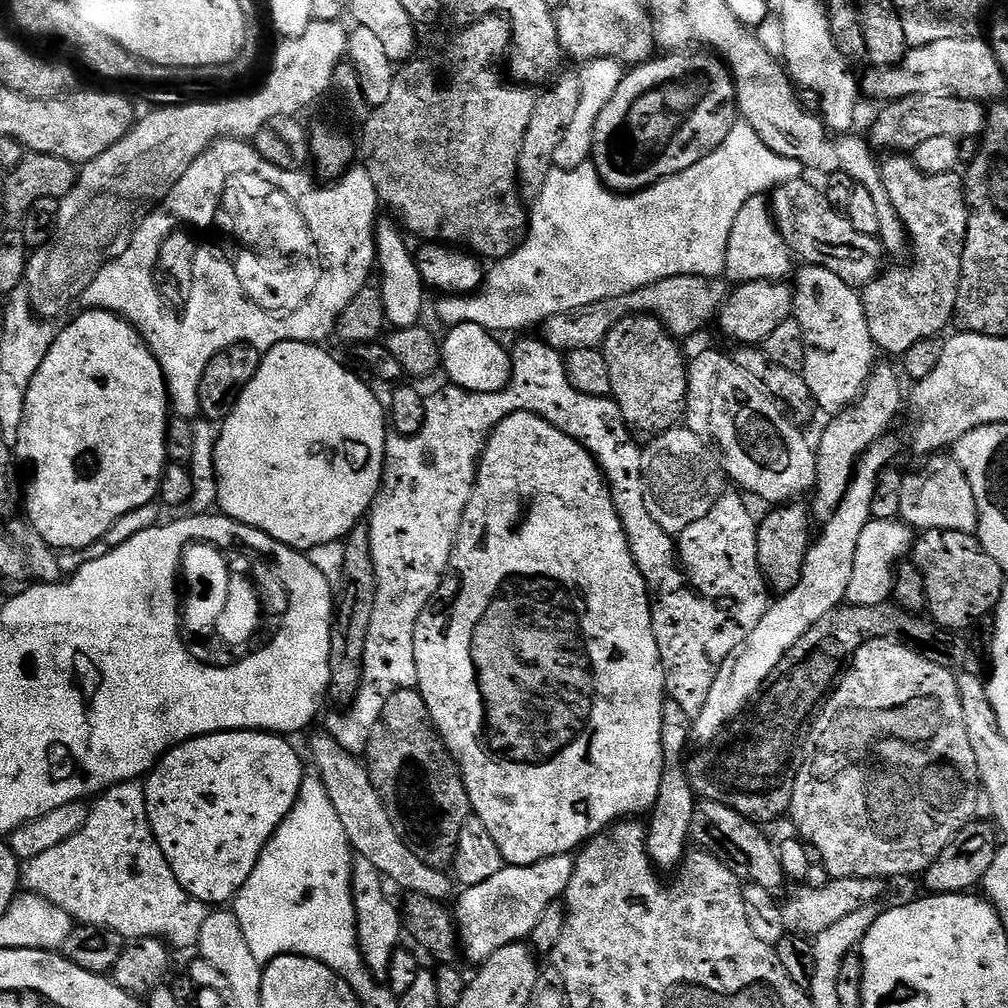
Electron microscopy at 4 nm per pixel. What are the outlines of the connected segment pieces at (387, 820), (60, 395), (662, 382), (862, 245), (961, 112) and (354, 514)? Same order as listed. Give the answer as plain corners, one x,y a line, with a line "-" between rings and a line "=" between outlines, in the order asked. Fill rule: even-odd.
321,734
312,740
312,760
316,763
315,775
319,776
322,786
326,786
326,794
330,794
330,802
334,804
334,810
346,830
346,838
352,843
353,853
376,866
385,881
393,880
398,887
404,888
405,893
424,895
434,901
447,901
447,896
451,894
452,888
454,889
453,877
447,871
426,866
426,862
422,862
422,858
418,858
418,854
414,854
410,850
410,846
406,846
406,842
393,826
390,814
386,810
378,790
374,790
374,786
370,782
367,767
361,761
359,764
344,748
347,747
341,741
335,740
333,736
327,734
=
101,308
81,311
81,316
76,316
69,322
65,328
61,327
56,333
54,342
50,346
50,350
46,354
46,358
42,358
42,366
38,366
38,374
34,374
34,378
30,382
30,386
26,390
26,402
24,403
24,413
22,414
22,426
18,434
18,442
14,446
14,456
17,461
25,460
26,463
32,464
32,481
28,484
28,497
23,497
22,504
28,507
27,523
37,534
43,538
54,550
67,550
73,552
79,548
90,546
94,542
105,539
107,532
124,514
129,514
132,510
153,503
160,495
160,483
162,482
162,474
168,467
170,461
168,459
168,451
166,450
166,434
168,433
168,422
170,419
170,401
168,398
168,387
166,386
166,378
162,374
162,366
158,366
158,358
154,358
154,354
150,350
150,346
146,346
146,342
138,334
138,330
128,320
123,320
121,316
116,316
112,312
103,312
=
628,316
610,330
601,344
609,367
611,397
619,406
629,431
639,439
649,440
668,432
687,413
688,360
677,344
661,321
652,316
=
803,177
773,189
770,207
783,240
797,259
802,258
803,263
820,265
830,270
830,274
838,274
842,282
857,290
875,280
885,267
886,253
879,239
858,234
858,230
850,226
847,215
830,206
824,192
816,190
=
904,96
883,105
872,124
870,144
884,154
910,154
929,138
954,138
962,141
979,137
984,131
986,108
981,101
953,96
=
282,342
267,349
256,365
254,378
246,387
241,388
240,397
232,405
230,415
223,417
220,437
216,440
216,496
220,499
219,511
236,520
264,532
270,538
305,554
322,542
343,541
356,529
357,524
367,517
380,484
384,480
384,447
390,435
390,424
386,419
386,408
380,400
351,372
343,368
328,352
323,352
320,344
303,344
302,342

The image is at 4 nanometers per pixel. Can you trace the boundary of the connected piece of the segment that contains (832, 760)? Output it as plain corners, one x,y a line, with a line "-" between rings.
868,640
852,656
846,671
839,677
838,683
823,701
818,715
811,721
811,728
808,753
805,754
804,761
798,764
792,777
790,821
800,831
799,839
805,845
818,848
824,859
824,868
831,879
874,878
891,882
895,876
919,877
942,854
946,846
950,846
959,832
976,820
975,806
978,794
982,791
978,778
978,762
974,762
974,749
970,747
970,737
966,735
966,726
962,723
960,683
953,669
938,666
938,662
930,662
922,658
920,652
898,642

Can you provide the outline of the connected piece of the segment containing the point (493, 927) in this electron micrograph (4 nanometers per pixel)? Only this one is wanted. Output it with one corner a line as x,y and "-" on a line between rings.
571,855
546,858
530,866
506,866
486,882
461,891
460,901
454,907
455,930
459,933
459,947
463,955
479,966
502,946
519,944
531,937
546,906
557,903
570,886
572,877

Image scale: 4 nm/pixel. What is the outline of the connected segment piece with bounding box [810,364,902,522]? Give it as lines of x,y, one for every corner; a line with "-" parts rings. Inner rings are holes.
877,365
863,390
851,407
833,415
820,436
816,454
816,482
810,496
810,512
817,521
832,517
848,489
856,464
866,452
879,443
902,406
901,377
888,366

